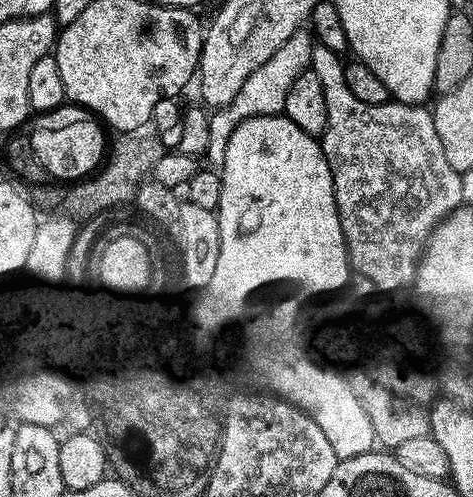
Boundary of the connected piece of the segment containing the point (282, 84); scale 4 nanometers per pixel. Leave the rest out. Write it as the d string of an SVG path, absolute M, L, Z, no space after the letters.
M300 31L289 35L285 43L281 43L281 48L274 52L249 79L245 79L237 95L229 104L222 109L214 110L210 114L211 126L209 127L209 147L205 154L206 164L211 167L222 166L225 159L225 147L227 140L235 126L239 125L245 119L250 117L264 117L265 115L279 115L283 113L285 99L289 95L289 87L301 76L302 73L308 72L311 68L311 50L313 48L313 37L310 32Z

